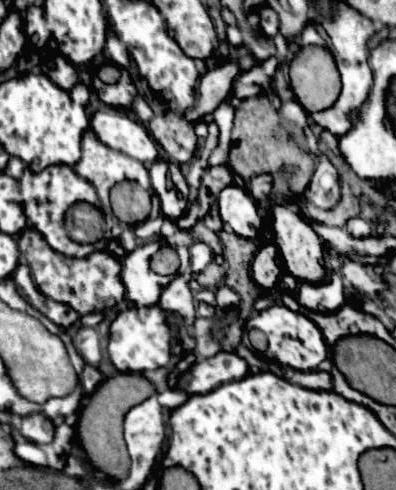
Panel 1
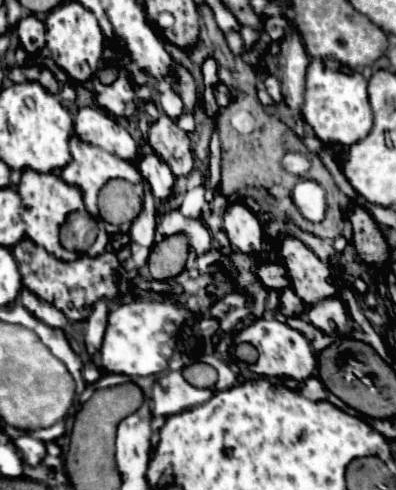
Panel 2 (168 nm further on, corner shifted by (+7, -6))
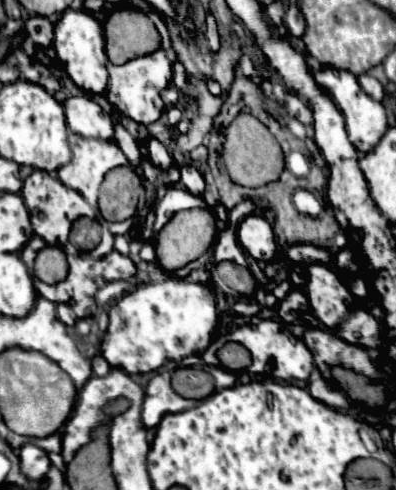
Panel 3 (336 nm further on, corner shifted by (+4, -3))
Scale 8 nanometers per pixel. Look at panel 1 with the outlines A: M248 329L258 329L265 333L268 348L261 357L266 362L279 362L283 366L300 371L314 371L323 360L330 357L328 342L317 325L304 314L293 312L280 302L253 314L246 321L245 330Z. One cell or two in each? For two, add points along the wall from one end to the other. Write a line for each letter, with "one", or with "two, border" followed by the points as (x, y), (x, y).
A: one

